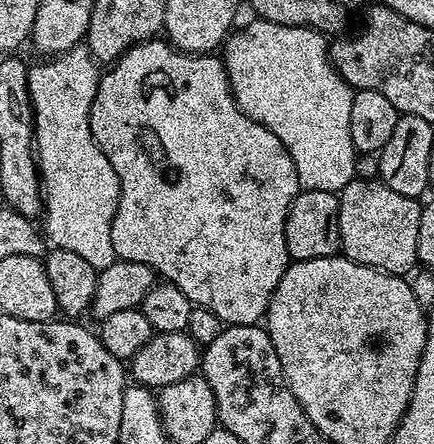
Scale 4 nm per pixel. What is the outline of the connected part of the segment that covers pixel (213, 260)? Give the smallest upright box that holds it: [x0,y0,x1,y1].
[90,38,300,325]

